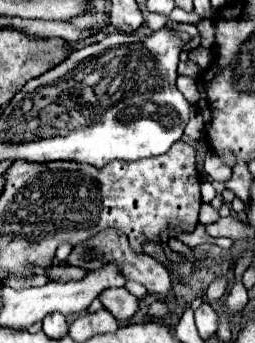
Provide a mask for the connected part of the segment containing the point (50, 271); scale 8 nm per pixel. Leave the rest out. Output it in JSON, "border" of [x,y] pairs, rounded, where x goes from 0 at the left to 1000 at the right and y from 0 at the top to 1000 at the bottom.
{"border":[[[200,776],[184,781],[184,805],[200,816],[231,816],[231,822],[271,822],[271,816],[318,816],[341,793],[302,781],[302,776]]]}

